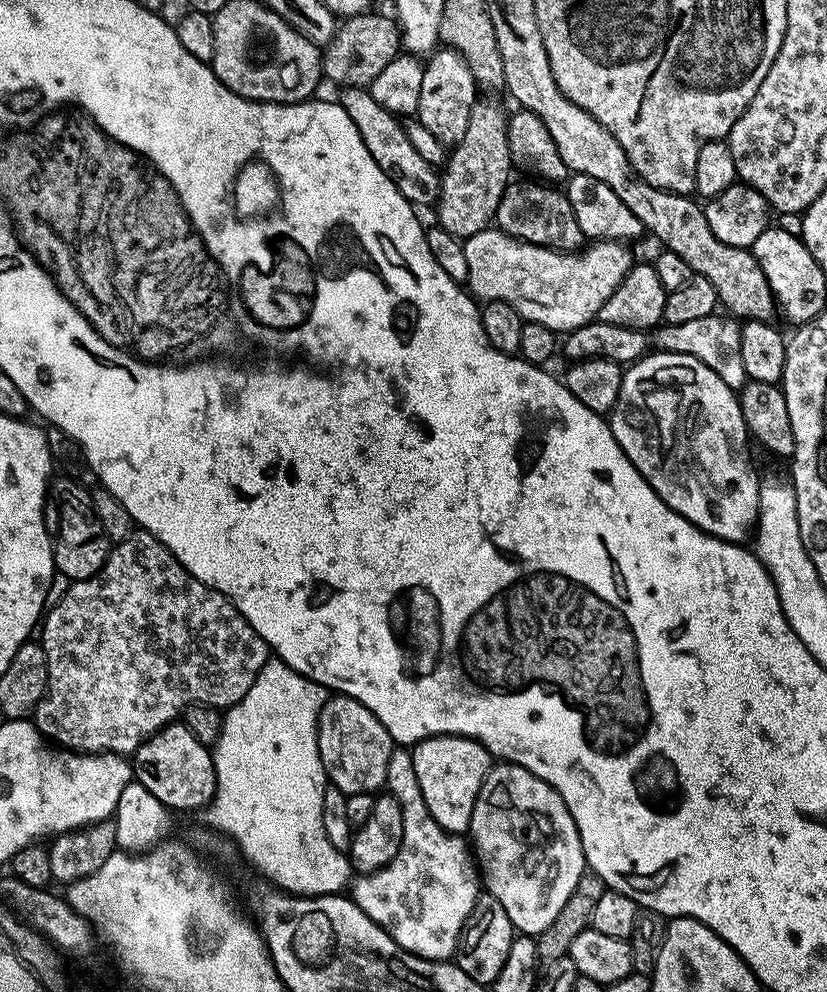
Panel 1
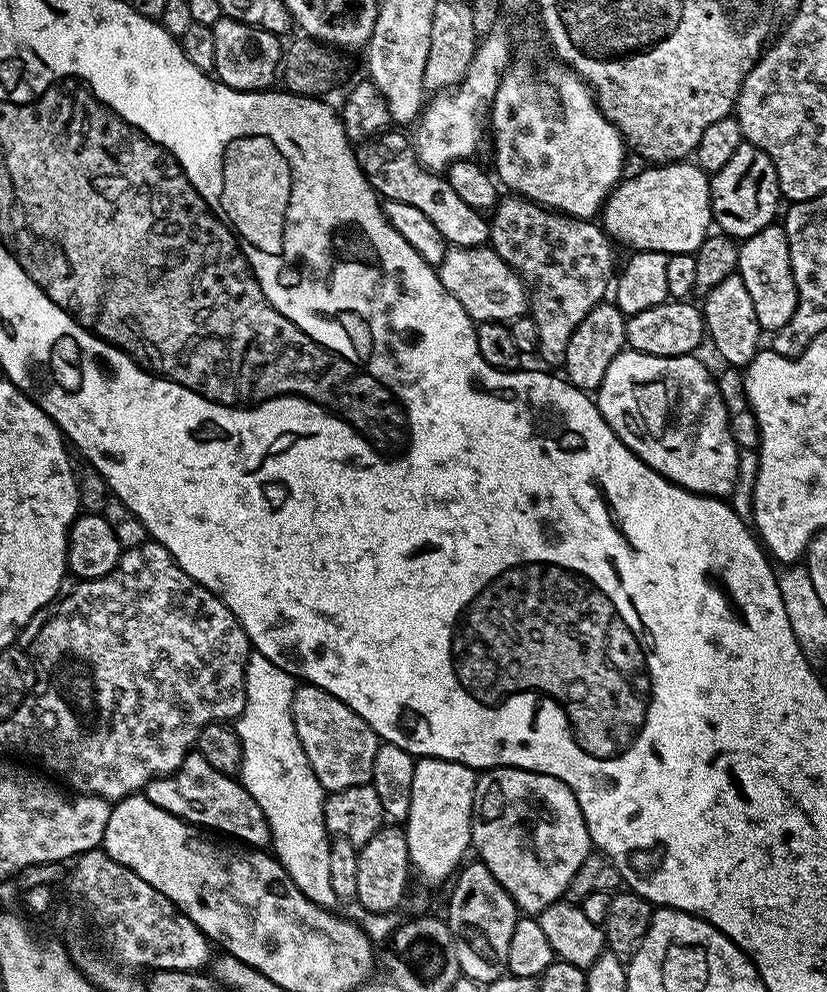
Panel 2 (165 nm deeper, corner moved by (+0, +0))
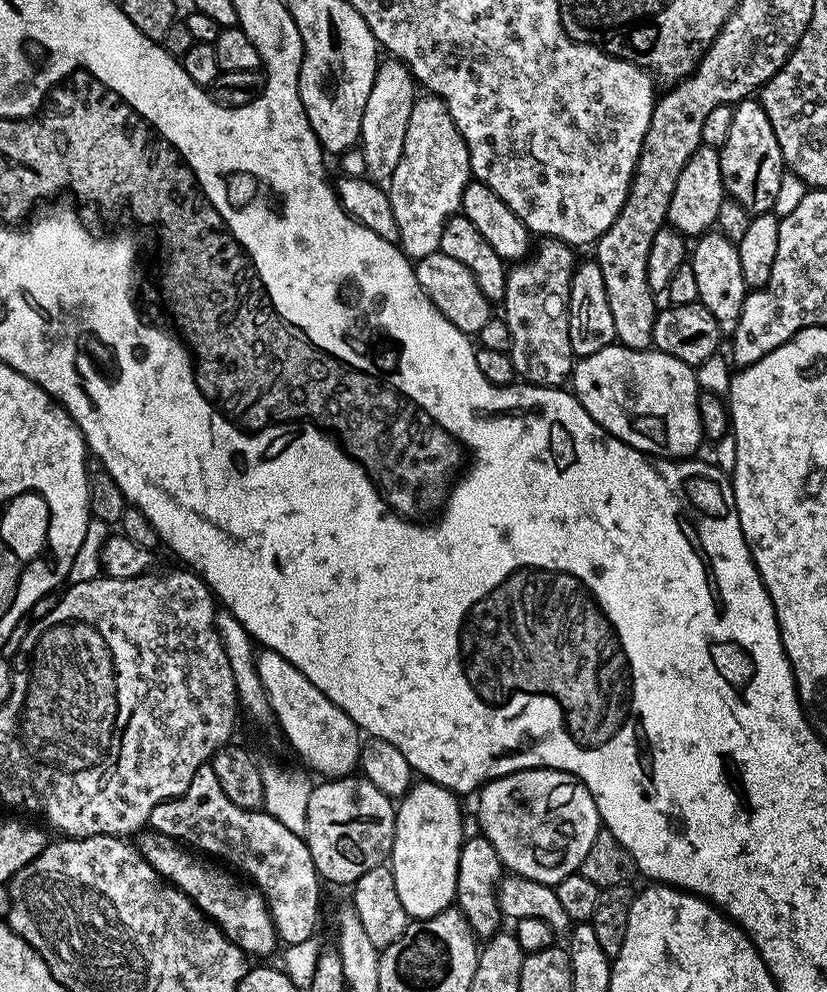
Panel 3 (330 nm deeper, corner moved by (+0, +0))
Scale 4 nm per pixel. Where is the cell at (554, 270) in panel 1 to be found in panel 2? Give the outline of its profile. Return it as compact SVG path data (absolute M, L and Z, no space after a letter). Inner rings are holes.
M491 246L483 248L449 247L438 267L440 281L458 302L462 302L462 310L470 314L477 322L482 320L498 320L511 322L518 316L525 315L530 308L530 293L524 281Z

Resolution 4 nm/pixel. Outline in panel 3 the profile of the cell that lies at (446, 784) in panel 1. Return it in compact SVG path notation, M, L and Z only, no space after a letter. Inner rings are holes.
M421 779L413 783L395 805L396 825L390 867L394 874L394 890L398 890L398 899L412 920L425 920L453 907L460 847L466 839L460 800L461 797L449 788Z

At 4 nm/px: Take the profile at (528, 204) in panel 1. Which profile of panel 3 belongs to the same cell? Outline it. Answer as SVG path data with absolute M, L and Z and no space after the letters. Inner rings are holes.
M545 237L538 243L540 244L537 248L535 245L531 255L513 263L507 269L504 278L502 315L504 321L510 326L510 355L517 377L526 384L536 384L540 388L554 388L563 385L572 375L574 357L570 346L568 303L572 269L576 267L578 260L577 257L572 257L573 249L562 240Z

